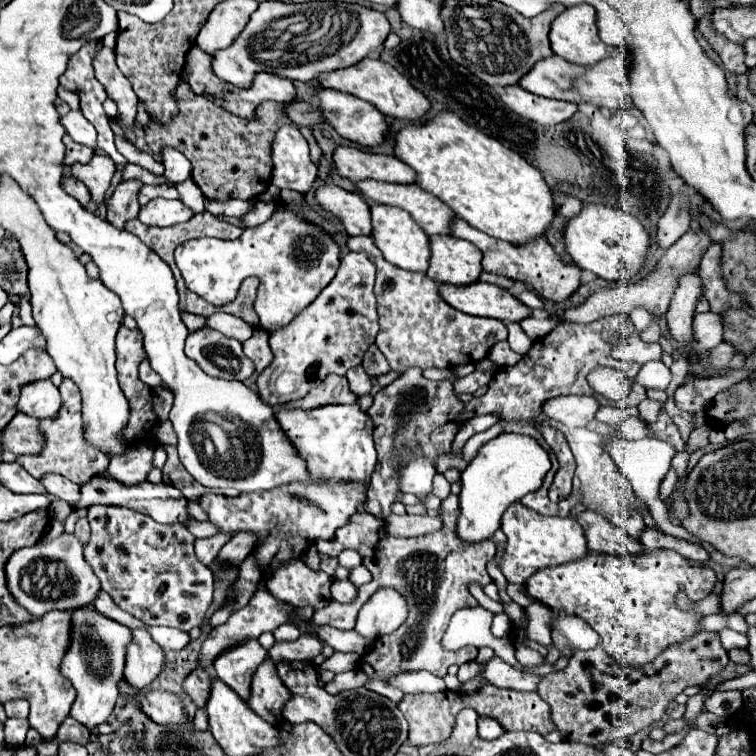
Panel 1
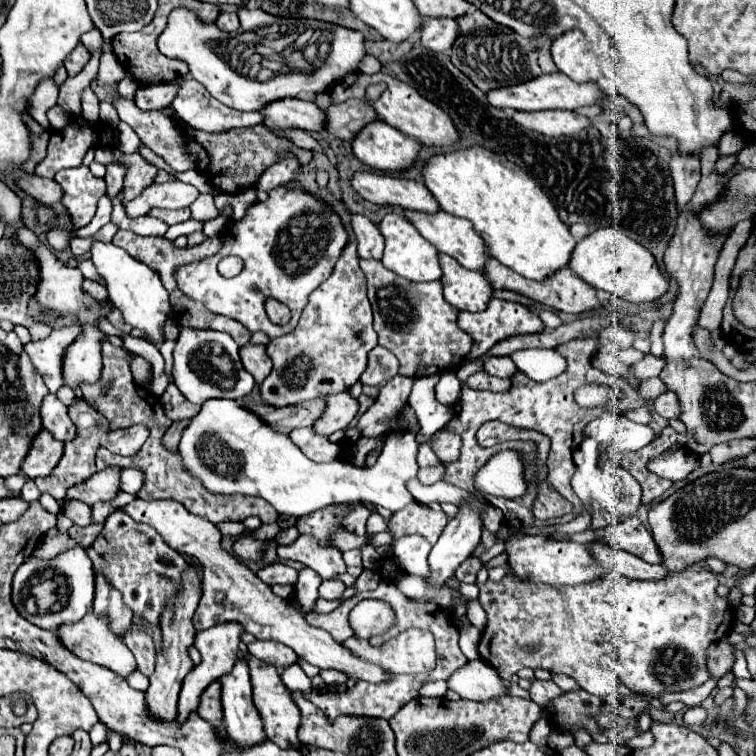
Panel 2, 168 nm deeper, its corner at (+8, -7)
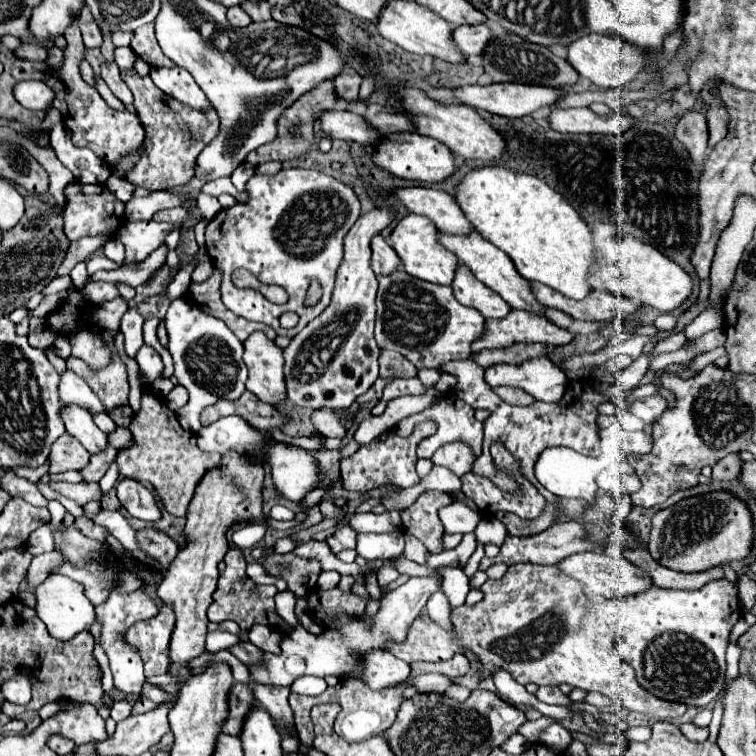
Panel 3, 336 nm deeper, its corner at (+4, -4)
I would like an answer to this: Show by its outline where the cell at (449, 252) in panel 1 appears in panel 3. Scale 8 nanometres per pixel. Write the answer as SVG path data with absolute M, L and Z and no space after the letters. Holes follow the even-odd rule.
M459 266L457 268L457 276L451 284L455 298L463 304L463 306L471 306L475 310L481 312L483 318L503 318L509 314L511 306L497 296L491 288L487 288L483 282L479 282L475 278L475 274L467 268L467 266Z

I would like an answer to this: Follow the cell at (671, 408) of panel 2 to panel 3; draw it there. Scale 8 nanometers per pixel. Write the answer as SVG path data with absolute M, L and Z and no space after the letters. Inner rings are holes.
M649 396L649 398L641 398L641 400L635 400L633 404L627 406L627 410L641 418L645 424L653 424L665 410L667 410L667 404L661 396Z

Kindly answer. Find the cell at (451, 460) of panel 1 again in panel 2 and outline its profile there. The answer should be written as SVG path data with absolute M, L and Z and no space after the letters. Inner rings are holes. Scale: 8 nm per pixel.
M587 337L587 339L573 339L573 341L567 341L563 345L559 345L555 351L559 355L563 355L567 359L567 369L557 375L555 379L549 379L549 381L543 381L543 383L537 383L533 379L529 379L525 373L517 371L513 377L511 377L511 389L503 391L503 393L489 393L489 391L475 391L475 389L469 389L463 385L463 391L461 391L461 399L459 399L459 407L457 407L457 413L455 417L443 427L447 431L453 431L455 435L461 437L461 455L457 461L453 463L445 463L437 457L437 453L431 449L433 447L433 437L427 439L425 443L419 445L419 457L417 457L417 463L421 469L425 467L437 467L441 465L445 471L443 471L443 481L445 483L451 483L455 487L461 487L465 491L469 491L469 485L473 483L473 471L477 471L477 467L481 467L483 463L483 449L481 445L477 443L477 431L479 427L485 423L485 421L503 421L503 423L509 423L509 425L515 425L515 427L527 427L527 429L535 429L535 431L541 431L545 433L549 439L551 439L551 453L549 453L549 479L553 483L555 489L559 489L559 493L569 499L573 503L573 511L569 515L573 515L573 519L577 515L583 513L583 505L581 505L581 499L575 495L573 487L571 487L571 477L575 473L575 463L573 463L573 445L581 443L581 431L583 427L593 421L595 417L599 417L601 409L583 409L575 403L573 399L573 391L583 385L583 383L605 383L613 389L617 389L621 393L621 401L623 401L623 413L631 411L631 409L637 409L637 407L645 407L645 399L637 393L635 387L629 385L627 379L619 379L619 377L611 377L609 373L605 371L599 371L591 365L591 357L599 351L601 343L597 343L599 339L597 337Z

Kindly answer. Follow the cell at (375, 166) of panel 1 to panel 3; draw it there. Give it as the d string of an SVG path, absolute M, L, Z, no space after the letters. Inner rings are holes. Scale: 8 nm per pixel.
M413 186L397 190L397 198L405 204L409 212L427 216L439 228L439 232L453 236L467 236L473 232L473 226L465 218L463 210L457 206L457 200L447 192Z

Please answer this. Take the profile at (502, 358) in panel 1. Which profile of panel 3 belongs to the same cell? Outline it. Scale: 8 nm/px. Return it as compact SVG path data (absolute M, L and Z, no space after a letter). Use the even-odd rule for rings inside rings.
M533 358L521 364L495 364L485 370L491 388L515 386L541 402L559 402L567 390L567 376L549 358Z

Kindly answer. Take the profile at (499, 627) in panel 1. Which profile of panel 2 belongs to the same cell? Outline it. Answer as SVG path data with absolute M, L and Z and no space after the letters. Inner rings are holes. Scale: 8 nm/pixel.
M473 601L473 603L467 607L467 617L469 617L469 621L471 621L479 631L485 629L487 613L485 613L485 609L479 605L479 601Z

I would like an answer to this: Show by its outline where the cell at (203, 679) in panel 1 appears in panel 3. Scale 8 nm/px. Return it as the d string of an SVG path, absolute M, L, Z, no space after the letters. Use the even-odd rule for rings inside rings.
M235 684L229 694L229 720L225 722L223 732L231 736L239 736L243 730L245 716L251 712L251 708L257 704L253 690L247 684Z

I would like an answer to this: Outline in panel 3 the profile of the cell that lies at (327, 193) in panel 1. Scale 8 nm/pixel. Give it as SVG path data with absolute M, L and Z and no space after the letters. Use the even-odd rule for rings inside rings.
M375 236L371 248L373 248L373 272L377 276L387 276L387 274L393 274L401 268L401 258L383 240L383 236Z

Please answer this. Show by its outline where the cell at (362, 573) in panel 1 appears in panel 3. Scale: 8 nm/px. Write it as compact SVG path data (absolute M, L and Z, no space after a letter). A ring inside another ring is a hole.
M383 564L381 570L379 570L379 574L377 574L377 580L379 580L379 586L387 586L387 584L395 582L399 576L401 574L391 564Z

